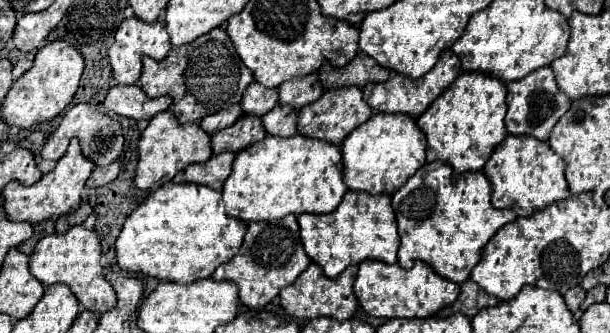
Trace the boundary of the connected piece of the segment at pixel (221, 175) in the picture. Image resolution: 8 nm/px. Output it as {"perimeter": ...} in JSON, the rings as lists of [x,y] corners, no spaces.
{"perimeter":[[[221,152],[213,154],[203,164],[189,164],[185,168],[185,180],[195,184],[209,184],[213,188],[221,188],[227,176],[231,174],[235,154],[233,152]]]}

